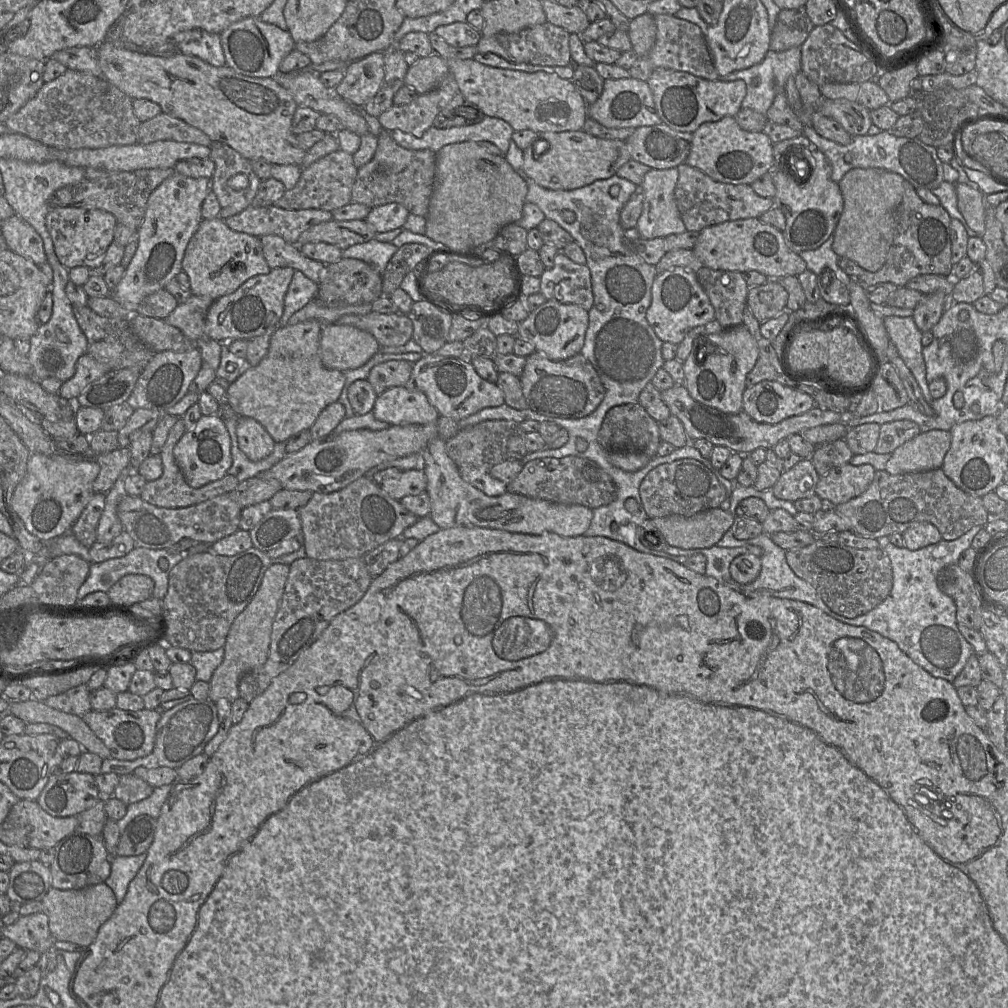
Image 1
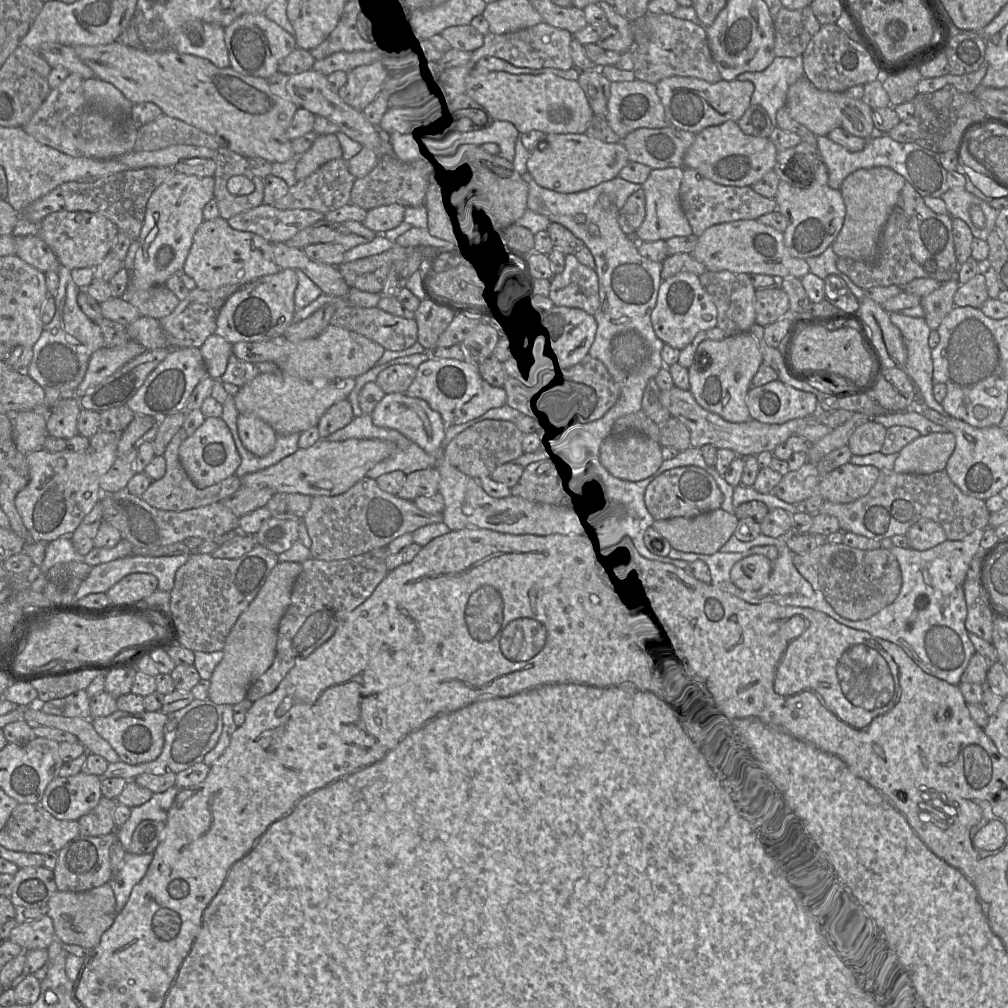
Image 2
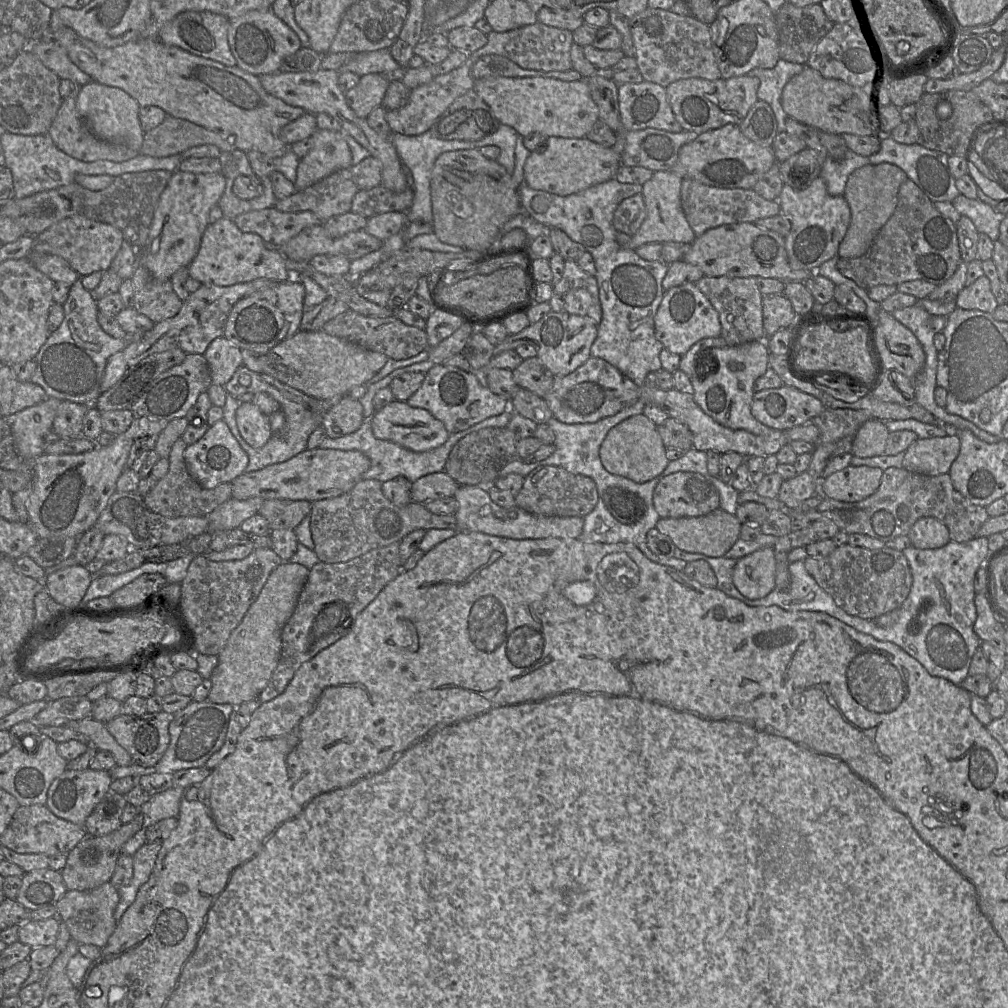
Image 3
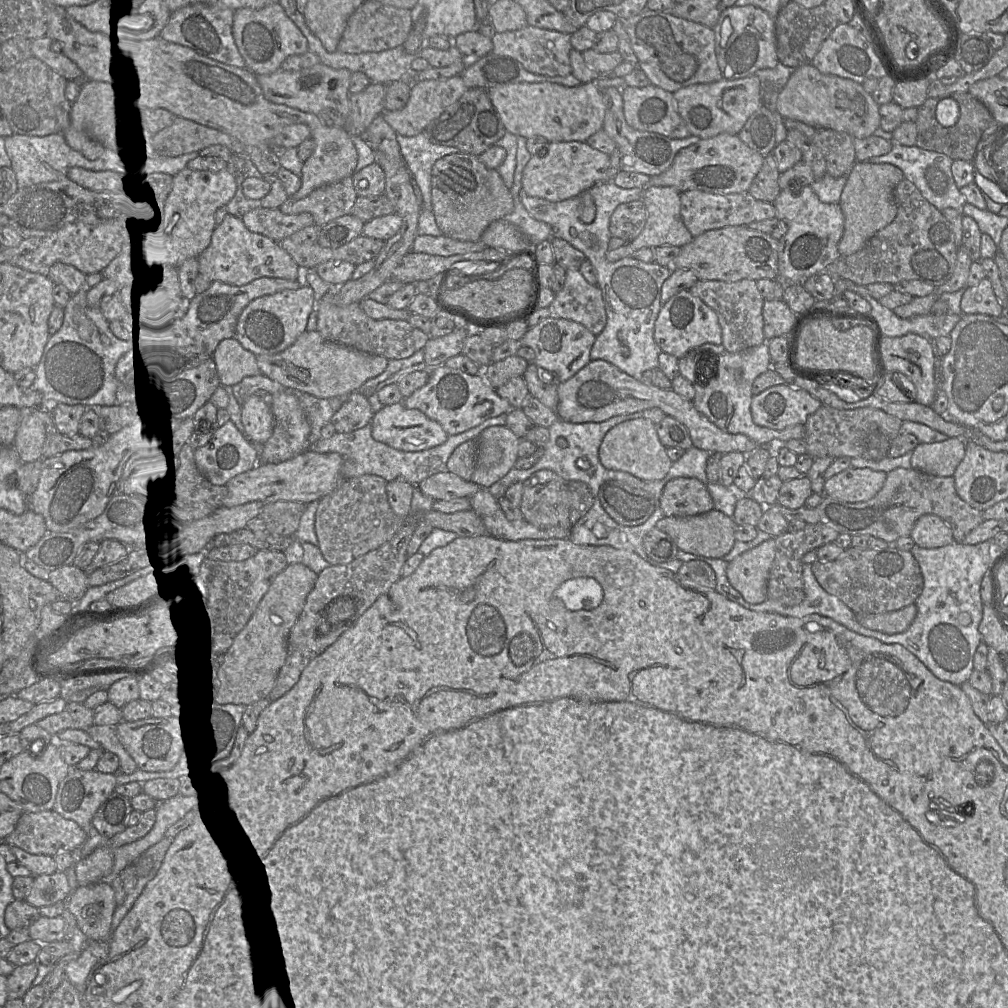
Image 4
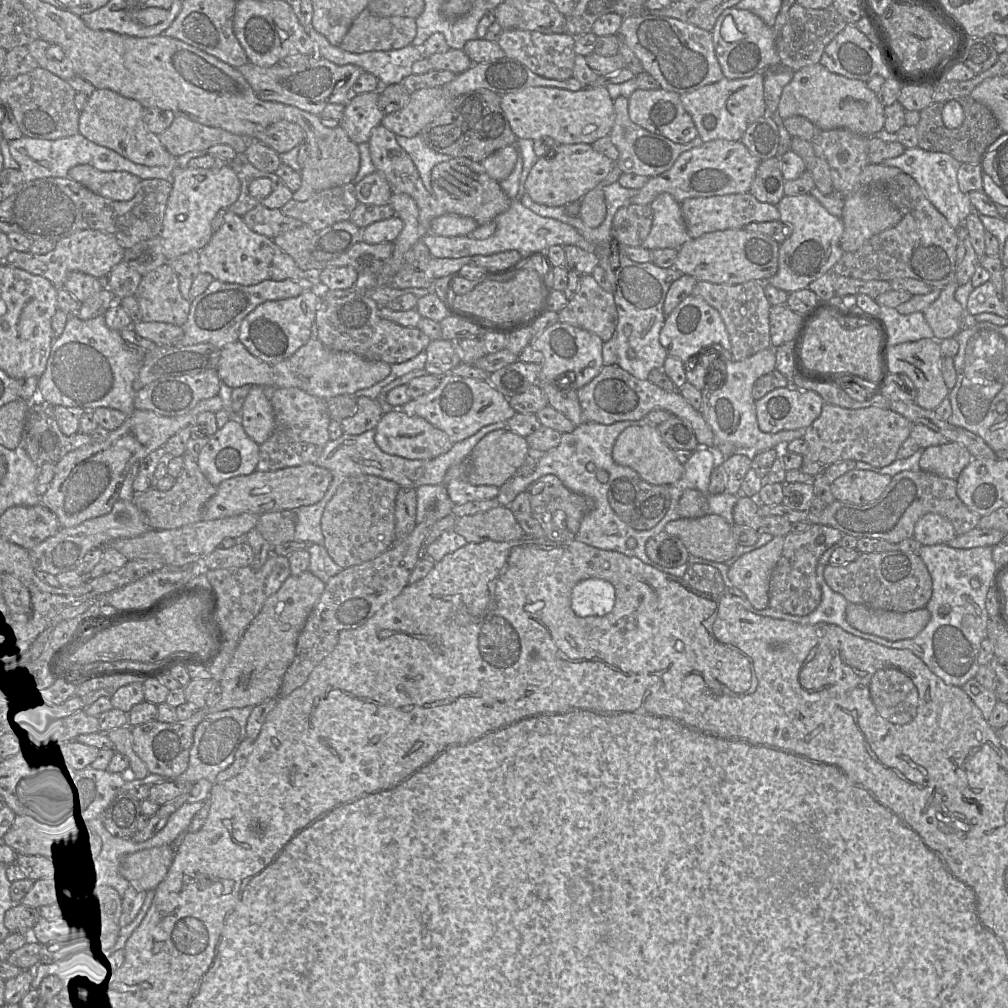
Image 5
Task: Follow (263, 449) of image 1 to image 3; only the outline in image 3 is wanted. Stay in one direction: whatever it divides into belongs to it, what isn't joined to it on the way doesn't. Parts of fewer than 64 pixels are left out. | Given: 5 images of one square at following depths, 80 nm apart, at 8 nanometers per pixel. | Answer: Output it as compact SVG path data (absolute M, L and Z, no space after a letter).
M241 401L236 412L241 437L253 448L263 447L272 437L269 416L251 401Z

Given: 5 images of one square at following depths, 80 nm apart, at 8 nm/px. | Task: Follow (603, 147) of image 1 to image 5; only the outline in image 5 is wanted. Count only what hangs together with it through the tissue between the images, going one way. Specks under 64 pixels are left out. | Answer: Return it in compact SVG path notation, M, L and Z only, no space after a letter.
M559 144L552 159L539 157L525 181L525 193L537 204L560 207L580 201L611 171L615 162L597 152L590 144Z

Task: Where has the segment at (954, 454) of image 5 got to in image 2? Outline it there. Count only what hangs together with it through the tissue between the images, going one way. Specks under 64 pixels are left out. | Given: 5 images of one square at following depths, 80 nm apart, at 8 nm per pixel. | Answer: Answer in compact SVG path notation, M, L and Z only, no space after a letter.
M949 431L920 436L898 453L893 470L913 474L945 470L955 446L956 438Z

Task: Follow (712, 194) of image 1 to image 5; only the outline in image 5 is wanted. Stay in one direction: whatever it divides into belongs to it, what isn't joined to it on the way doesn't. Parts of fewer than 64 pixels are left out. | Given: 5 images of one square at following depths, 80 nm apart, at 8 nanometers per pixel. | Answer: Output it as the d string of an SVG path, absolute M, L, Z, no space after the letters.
M750 192L688 198L681 203L682 216L691 238L727 229L741 229L751 222L780 220L776 205L758 201Z

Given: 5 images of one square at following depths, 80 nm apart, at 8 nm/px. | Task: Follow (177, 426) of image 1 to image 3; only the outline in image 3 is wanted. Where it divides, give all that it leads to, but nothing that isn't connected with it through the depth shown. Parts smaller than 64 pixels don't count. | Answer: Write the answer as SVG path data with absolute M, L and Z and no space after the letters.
M180 437L173 445L168 460L167 475L143 499L150 510L165 517L206 516L219 505L232 498L232 483L221 483L213 489L205 489L192 478L187 470L184 451L187 444Z

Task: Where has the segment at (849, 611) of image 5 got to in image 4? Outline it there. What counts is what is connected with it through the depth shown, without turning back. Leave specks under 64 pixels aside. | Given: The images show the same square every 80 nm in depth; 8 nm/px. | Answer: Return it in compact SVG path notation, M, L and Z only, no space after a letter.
M911 604L902 609L882 614L857 615L859 623L870 630L888 635L905 632L917 616L917 607Z

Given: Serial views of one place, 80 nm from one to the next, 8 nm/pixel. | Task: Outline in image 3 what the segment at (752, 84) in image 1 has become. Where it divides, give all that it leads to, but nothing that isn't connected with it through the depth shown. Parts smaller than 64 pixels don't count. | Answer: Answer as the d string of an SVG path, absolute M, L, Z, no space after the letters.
M780 58L774 68L755 68L746 74L760 80L757 98L770 105L776 118L777 133L785 131L786 121L789 118L782 108L782 91L787 82L802 72L805 66L807 65L792 63Z

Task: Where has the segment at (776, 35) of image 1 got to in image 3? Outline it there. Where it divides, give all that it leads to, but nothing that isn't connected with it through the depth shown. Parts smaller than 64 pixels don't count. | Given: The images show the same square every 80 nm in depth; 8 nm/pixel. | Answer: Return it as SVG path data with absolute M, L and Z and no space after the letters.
M786 2L775 15L779 57L806 65L818 42L831 30L832 23L820 3L796 7Z

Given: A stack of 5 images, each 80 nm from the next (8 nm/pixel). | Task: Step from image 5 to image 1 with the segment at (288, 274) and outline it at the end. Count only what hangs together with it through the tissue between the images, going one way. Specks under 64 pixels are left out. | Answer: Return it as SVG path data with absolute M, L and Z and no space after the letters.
M220 217L203 219L198 229L191 237L182 260L182 271L190 280L191 294L196 296L207 296L216 300L224 295L230 294L238 289L248 279L268 274L271 268L267 264L262 250L260 238L230 229Z

